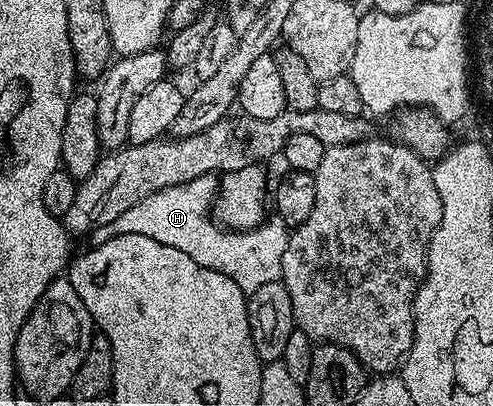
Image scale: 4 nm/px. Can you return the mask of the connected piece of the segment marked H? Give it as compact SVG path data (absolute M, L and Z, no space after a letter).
M215 175L198 176L192 182L168 186L148 194L124 210L120 218L91 232L89 243L103 244L108 242L108 238L120 234L144 234L144 238L164 242L164 246L172 246L188 254L192 262L232 278L232 282L236 282L236 286L240 286L240 290L247 294L260 290L260 286L268 286L268 282L281 280L284 250L290 241L285 222L270 218L249 230L223 228L212 219L212 205L219 183Z

